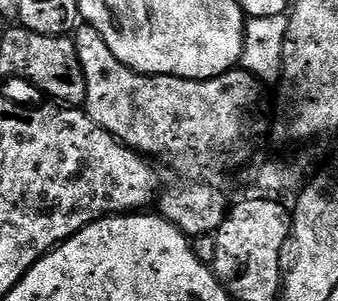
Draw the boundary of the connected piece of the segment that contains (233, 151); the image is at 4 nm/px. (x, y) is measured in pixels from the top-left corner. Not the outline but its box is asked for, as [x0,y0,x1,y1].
[74,24,264,239]

